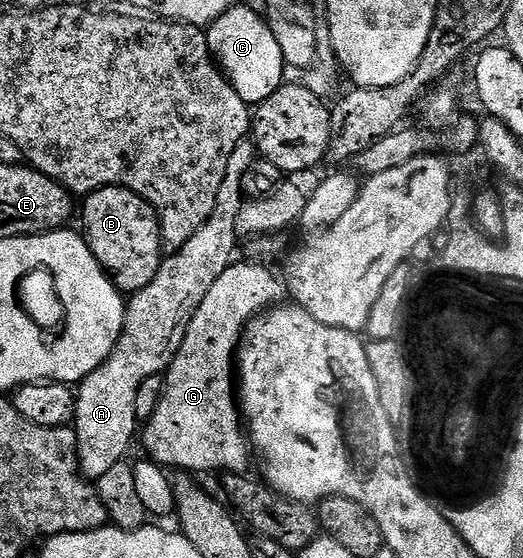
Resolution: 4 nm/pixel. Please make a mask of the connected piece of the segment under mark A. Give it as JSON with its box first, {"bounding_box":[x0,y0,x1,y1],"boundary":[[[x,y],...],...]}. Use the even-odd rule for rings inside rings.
{"bounding_box":[74,141,257,479],"boundary":[[[248,141],[240,143],[238,149],[230,153],[230,165],[226,165],[226,177],[222,181],[222,189],[218,189],[214,213],[210,213],[206,225],[202,225],[202,229],[198,229],[198,233],[186,241],[186,245],[175,248],[161,262],[154,281],[127,300],[124,328],[110,357],[106,357],[106,361],[98,365],[94,373],[78,384],[74,426],[78,437],[80,474],[85,479],[100,479],[102,473],[129,458],[132,438],[138,435],[134,409],[134,401],[138,401],[138,388],[146,377],[167,372],[186,337],[186,329],[198,305],[202,305],[202,297],[210,293],[214,281],[218,281],[218,277],[222,277],[222,273],[232,266],[232,254],[238,242],[236,218],[246,198],[244,174],[247,176],[251,172],[257,158],[255,146]]]}

